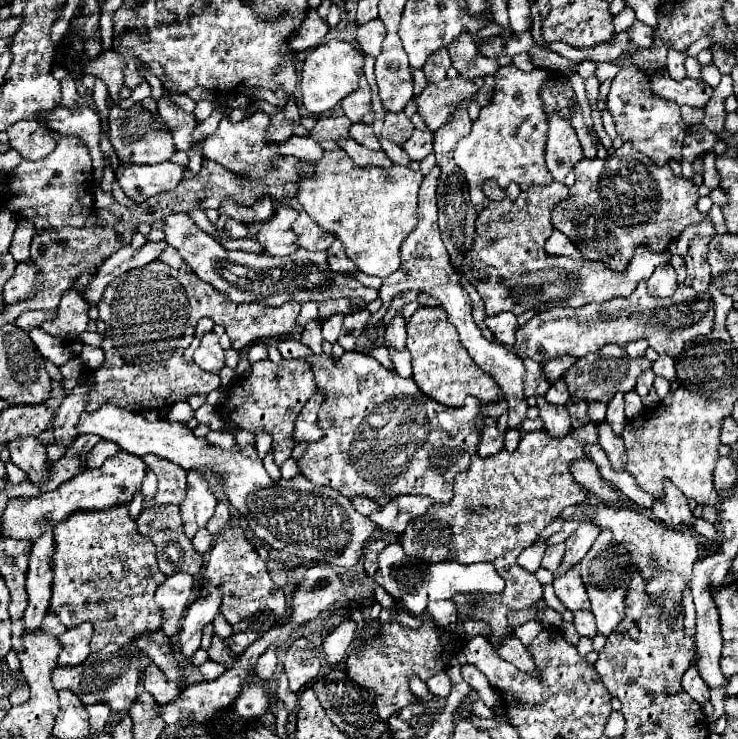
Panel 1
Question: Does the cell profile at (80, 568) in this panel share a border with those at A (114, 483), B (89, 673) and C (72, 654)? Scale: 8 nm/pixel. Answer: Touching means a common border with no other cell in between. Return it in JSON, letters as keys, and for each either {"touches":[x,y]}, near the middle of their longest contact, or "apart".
{"A":{"touches":[90,511]},"B":{"touches":[109,644]},"C":{"touches":[91,636]}}

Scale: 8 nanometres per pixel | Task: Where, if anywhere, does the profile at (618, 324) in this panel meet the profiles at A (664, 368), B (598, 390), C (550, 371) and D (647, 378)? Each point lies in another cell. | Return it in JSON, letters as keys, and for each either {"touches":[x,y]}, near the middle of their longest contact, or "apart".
{"A":{"touches":[667,354]},"B":{"touches":[601,348]},"C":{"touches":[560,356]},"D":"apart"}

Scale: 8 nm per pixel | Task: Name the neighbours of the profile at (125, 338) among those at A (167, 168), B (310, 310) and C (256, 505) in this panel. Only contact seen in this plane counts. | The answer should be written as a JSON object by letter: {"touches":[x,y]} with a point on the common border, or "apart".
{"A":"apart","B":{"touches":[296,319]},"C":{"touches":[114,406]}}

